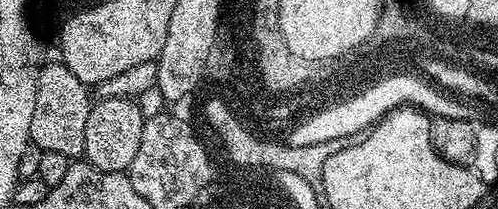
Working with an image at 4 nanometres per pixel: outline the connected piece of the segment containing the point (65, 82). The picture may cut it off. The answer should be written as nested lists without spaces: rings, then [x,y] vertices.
[[[54,60],[53,63],[42,65],[37,72],[37,91],[35,92],[35,116],[31,116],[31,132],[29,133],[30,143],[38,151],[59,152],[71,160],[77,160],[84,155],[89,129],[87,128],[87,116],[91,105],[91,90],[85,83],[79,81],[72,74],[65,63]]]

